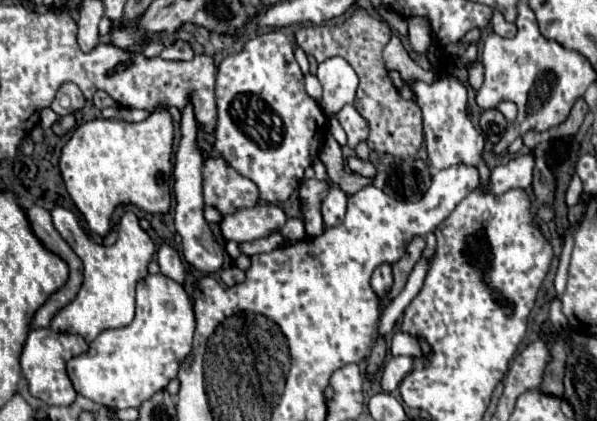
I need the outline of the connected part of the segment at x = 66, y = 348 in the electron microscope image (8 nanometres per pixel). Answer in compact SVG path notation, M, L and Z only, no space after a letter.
M39 327L39 329L31 329L27 343L23 347L21 353L21 369L23 375L29 381L29 391L33 397L41 399L47 405L71 405L75 401L75 389L67 377L65 371L65 363L79 355L85 353L89 349L89 345L85 343L85 339L81 339L79 335L67 335L67 333L55 333L49 327Z

